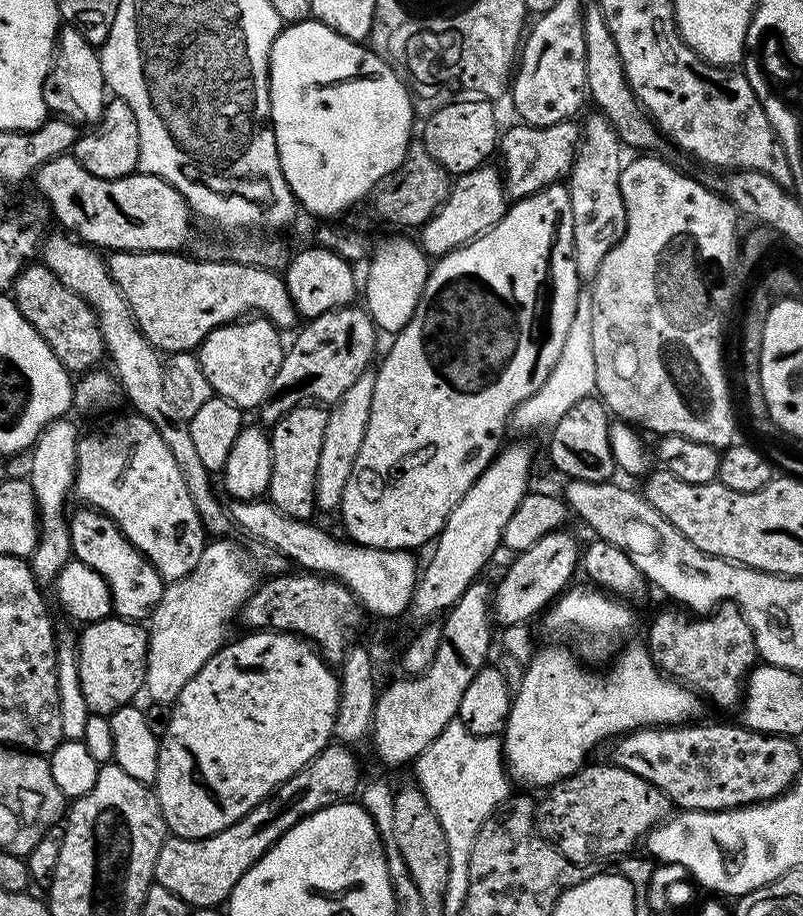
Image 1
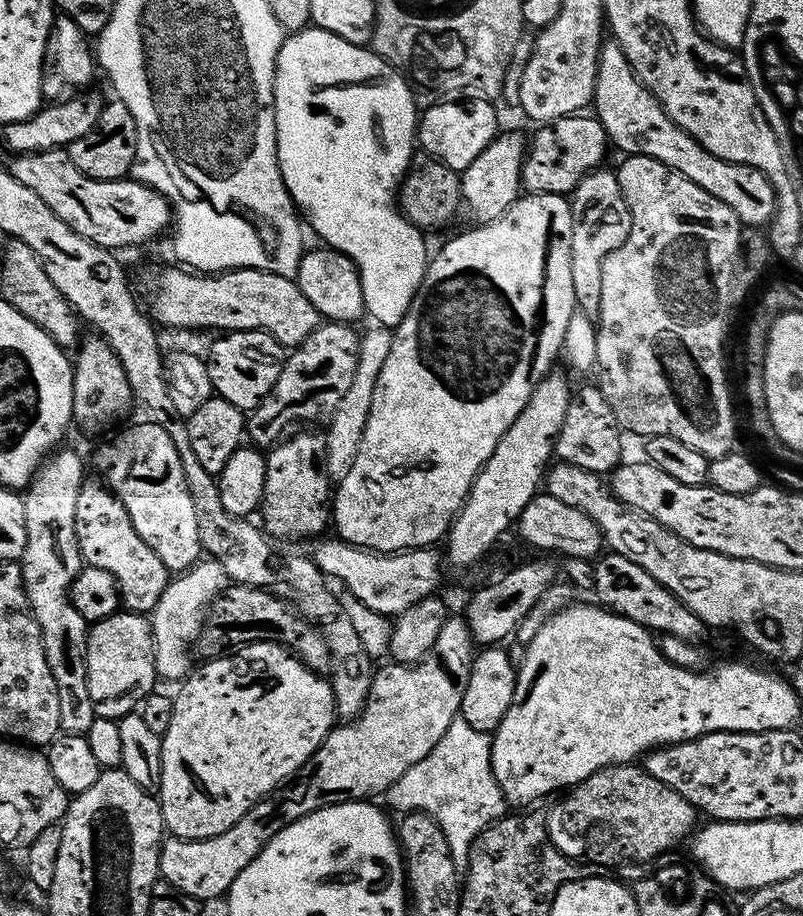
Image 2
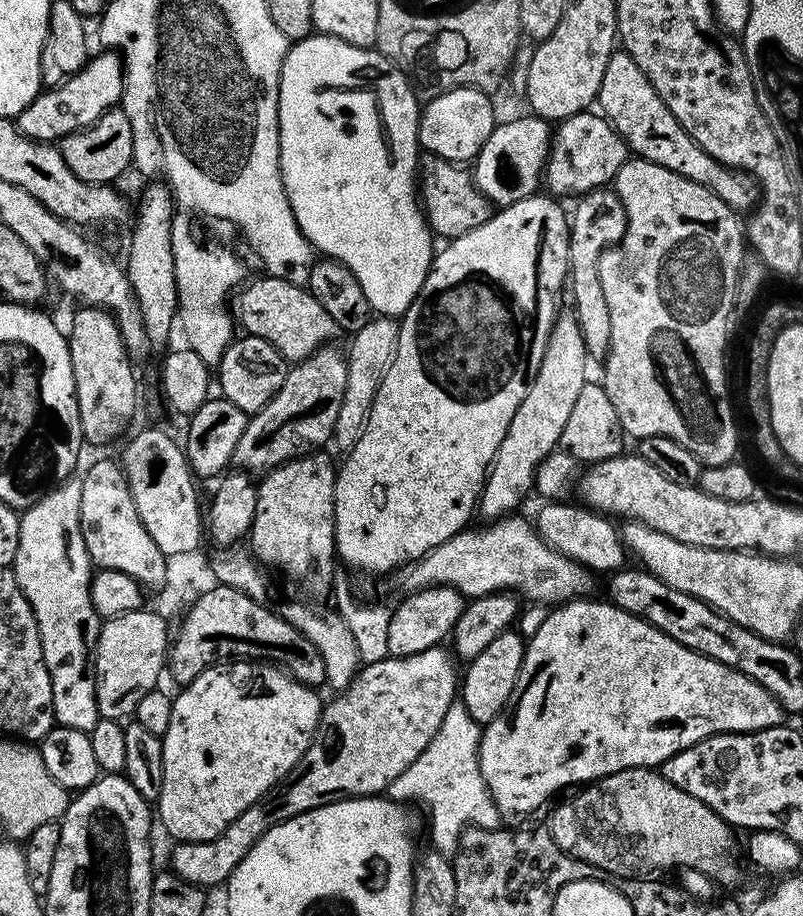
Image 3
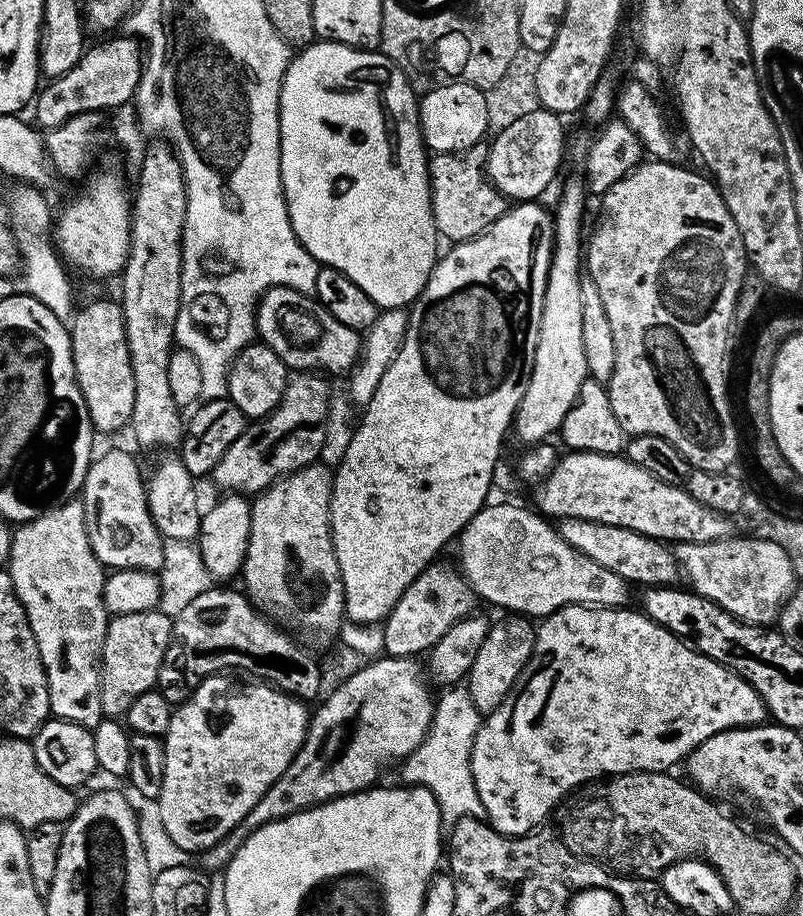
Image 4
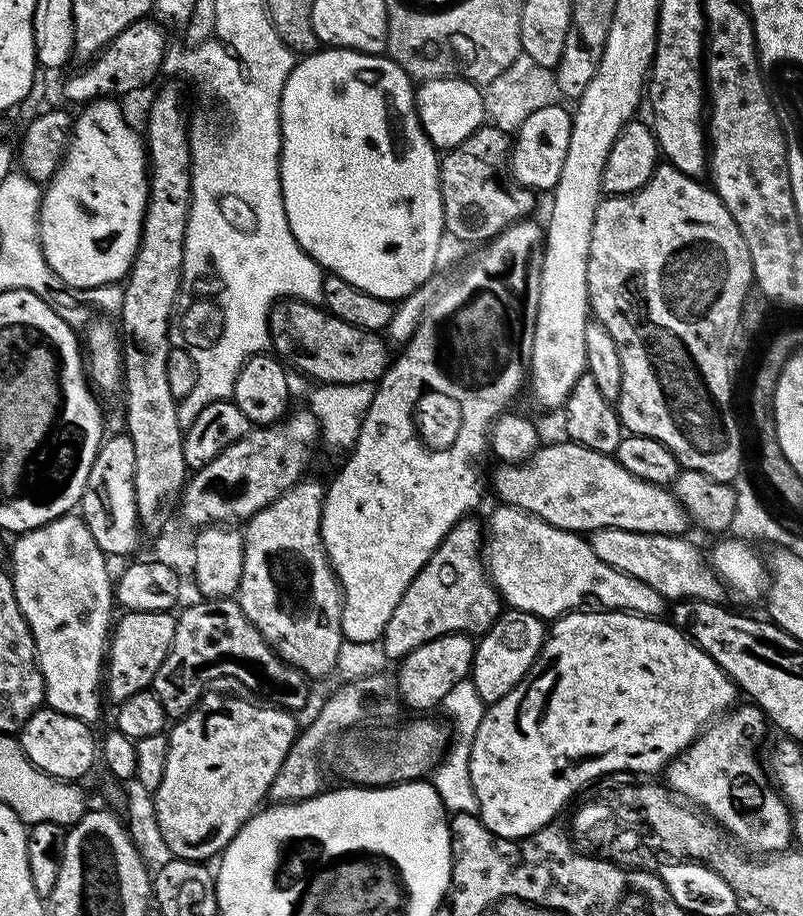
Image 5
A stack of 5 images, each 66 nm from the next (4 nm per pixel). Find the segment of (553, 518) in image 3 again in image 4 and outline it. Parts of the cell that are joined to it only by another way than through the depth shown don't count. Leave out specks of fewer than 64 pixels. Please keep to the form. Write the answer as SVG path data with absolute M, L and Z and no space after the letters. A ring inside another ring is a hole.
M582 518L559 521L558 531L562 539L570 542L570 546L574 546L574 550L586 554L586 558L594 558L598 566L614 570L614 574L618 574L633 585L672 586L681 575L682 568L676 559L675 551L663 540L643 536L622 526L606 526L602 522Z

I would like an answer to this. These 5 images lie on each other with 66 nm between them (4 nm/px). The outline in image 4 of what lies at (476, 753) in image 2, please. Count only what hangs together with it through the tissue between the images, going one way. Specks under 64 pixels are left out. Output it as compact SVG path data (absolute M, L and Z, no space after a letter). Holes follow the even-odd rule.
M448 686L435 697L432 725L424 735L424 741L399 765L405 785L425 788L434 794L438 802L441 821L452 825L467 816L484 816L482 798L478 798L478 786L474 786L472 773L472 747L482 723L482 713L474 706L467 686Z

